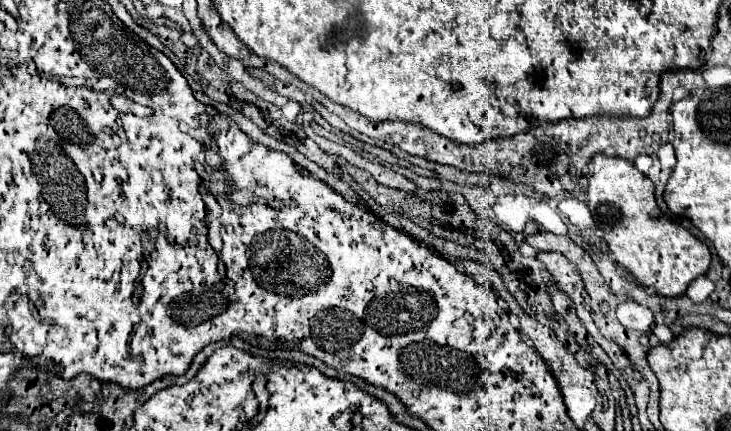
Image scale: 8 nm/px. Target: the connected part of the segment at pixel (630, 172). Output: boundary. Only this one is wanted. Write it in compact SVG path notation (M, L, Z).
M596 154L586 168L588 208L594 224L602 228L602 236L618 264L622 264L642 286L660 296L680 296L688 284L704 274L710 266L708 246L658 210L652 180L642 174L634 162Z

